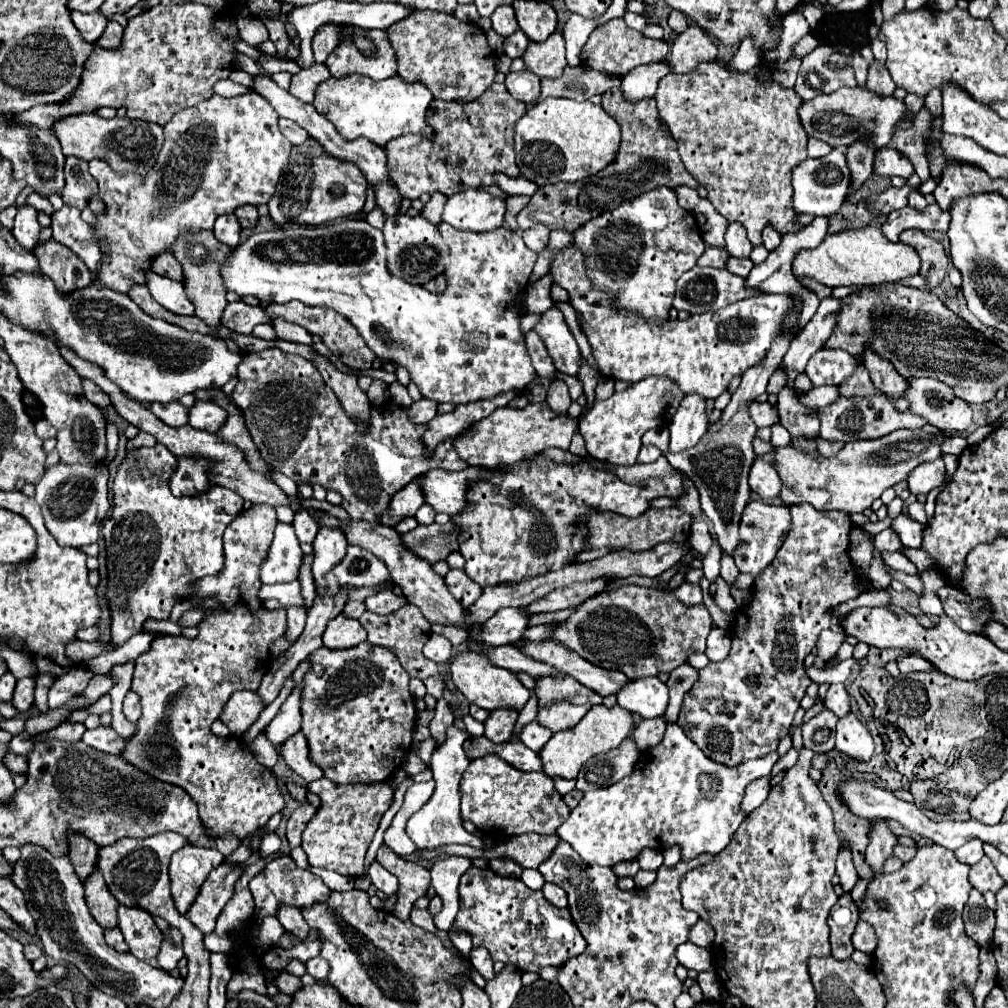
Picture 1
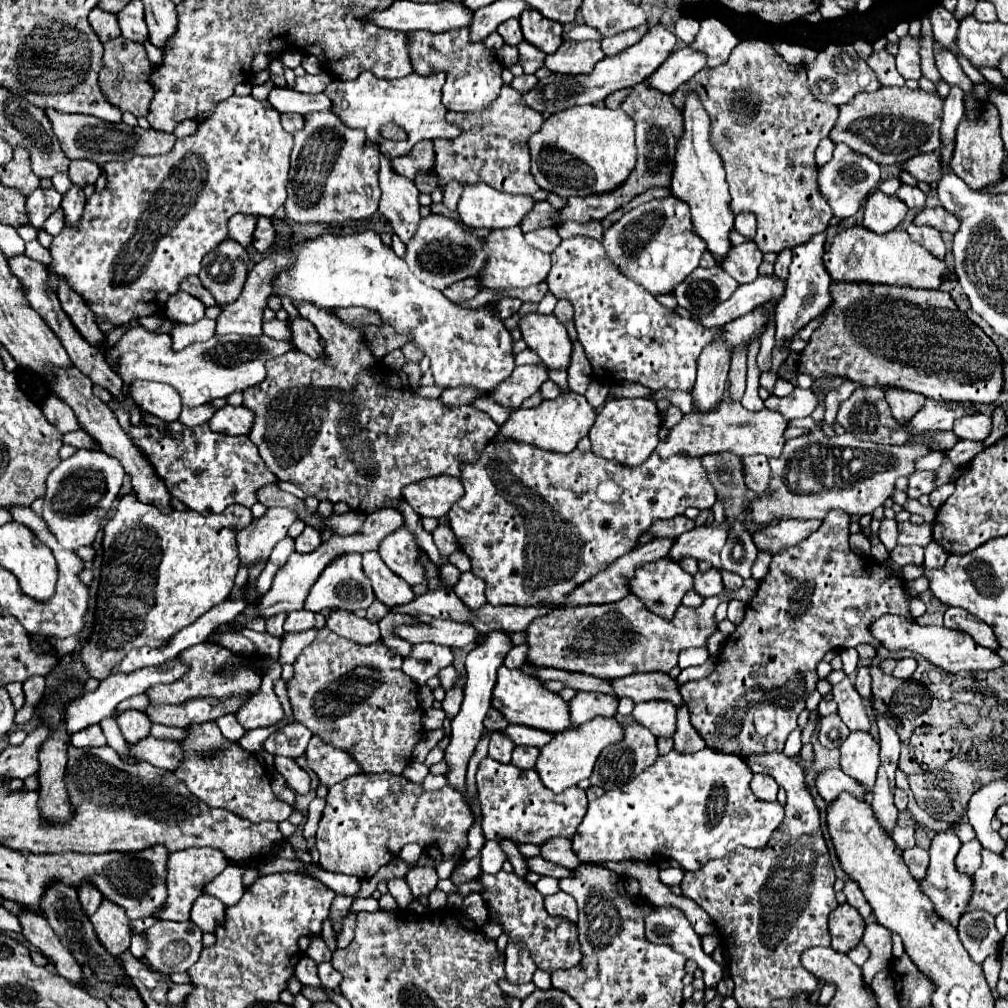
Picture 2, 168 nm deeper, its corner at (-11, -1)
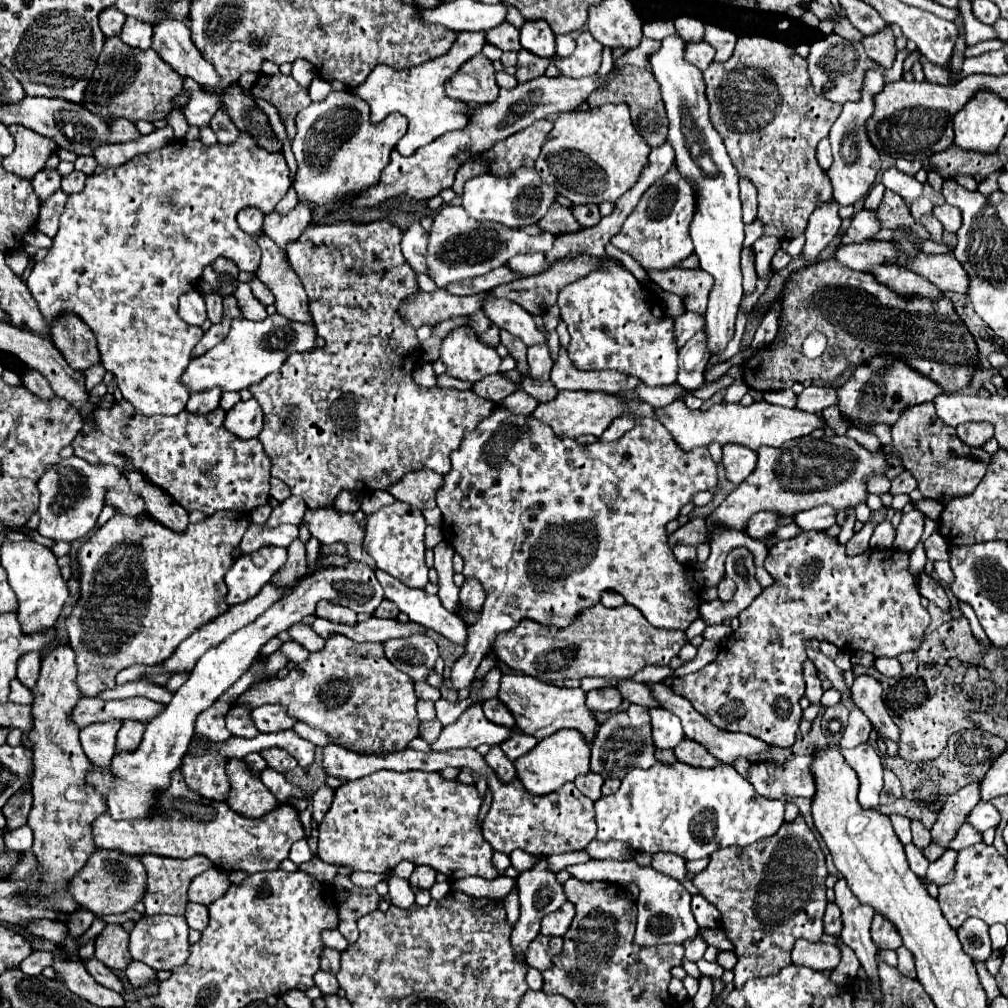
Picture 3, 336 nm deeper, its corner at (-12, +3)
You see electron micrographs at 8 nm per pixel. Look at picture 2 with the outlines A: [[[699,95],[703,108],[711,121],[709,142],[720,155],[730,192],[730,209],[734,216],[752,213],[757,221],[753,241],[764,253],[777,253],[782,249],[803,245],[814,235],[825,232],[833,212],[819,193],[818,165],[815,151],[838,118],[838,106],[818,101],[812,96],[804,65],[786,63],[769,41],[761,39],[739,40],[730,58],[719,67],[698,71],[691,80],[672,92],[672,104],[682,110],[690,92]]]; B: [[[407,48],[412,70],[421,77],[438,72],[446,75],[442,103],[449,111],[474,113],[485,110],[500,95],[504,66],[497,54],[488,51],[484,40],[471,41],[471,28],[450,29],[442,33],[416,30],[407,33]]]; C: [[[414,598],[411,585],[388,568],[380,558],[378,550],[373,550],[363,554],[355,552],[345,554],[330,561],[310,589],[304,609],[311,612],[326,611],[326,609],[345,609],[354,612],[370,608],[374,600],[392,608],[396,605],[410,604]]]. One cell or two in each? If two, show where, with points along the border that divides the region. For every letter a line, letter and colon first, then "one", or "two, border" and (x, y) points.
A: one
B: one
C: two, border (363, 554), (362, 570), (370, 583), (376, 599)

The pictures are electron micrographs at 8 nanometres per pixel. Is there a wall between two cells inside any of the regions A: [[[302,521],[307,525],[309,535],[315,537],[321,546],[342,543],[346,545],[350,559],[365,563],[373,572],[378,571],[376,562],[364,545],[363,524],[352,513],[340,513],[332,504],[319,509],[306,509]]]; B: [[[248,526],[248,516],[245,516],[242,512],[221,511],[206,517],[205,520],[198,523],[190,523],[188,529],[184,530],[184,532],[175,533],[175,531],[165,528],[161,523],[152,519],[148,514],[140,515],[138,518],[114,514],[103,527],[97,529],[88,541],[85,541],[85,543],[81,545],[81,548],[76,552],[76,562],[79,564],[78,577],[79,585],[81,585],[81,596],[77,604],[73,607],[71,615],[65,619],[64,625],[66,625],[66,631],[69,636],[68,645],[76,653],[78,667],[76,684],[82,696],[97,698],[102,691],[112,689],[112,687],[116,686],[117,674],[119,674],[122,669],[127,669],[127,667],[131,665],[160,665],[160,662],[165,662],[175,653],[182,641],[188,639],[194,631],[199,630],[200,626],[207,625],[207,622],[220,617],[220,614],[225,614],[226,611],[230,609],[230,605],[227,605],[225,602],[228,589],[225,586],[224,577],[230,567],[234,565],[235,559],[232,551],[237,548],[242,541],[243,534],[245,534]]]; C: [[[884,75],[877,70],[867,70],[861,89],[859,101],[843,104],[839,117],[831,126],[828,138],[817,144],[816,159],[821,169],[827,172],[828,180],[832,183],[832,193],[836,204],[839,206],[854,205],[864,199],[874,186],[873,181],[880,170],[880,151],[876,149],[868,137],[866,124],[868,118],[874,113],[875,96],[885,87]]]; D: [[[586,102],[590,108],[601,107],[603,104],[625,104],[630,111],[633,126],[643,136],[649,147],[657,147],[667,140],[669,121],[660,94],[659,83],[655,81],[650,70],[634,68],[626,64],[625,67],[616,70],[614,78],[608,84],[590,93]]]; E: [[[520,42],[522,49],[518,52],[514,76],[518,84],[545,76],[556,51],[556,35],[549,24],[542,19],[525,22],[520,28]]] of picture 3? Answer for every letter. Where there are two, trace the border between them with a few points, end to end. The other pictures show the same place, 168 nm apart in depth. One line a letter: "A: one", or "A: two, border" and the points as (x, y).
A: one
B: one
C: two, border (828, 138), (832, 162), (826, 171)
D: one
E: two, border (522, 48), (537, 55), (551, 59)

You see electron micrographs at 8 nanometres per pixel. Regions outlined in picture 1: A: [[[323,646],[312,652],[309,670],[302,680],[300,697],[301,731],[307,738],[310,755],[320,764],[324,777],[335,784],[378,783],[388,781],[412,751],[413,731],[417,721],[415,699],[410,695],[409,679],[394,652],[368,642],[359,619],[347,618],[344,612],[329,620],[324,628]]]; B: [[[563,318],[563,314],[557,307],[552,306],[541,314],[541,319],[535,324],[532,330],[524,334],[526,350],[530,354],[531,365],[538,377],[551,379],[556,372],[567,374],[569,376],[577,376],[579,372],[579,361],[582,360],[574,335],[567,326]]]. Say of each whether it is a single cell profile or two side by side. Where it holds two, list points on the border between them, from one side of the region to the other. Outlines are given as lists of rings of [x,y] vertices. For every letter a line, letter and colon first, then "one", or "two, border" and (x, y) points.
A: two, border (367, 640), (364, 639), (350, 647), (339, 649), (323, 646)
B: two, border (532, 330), (538, 335), (552, 364), (558, 370)

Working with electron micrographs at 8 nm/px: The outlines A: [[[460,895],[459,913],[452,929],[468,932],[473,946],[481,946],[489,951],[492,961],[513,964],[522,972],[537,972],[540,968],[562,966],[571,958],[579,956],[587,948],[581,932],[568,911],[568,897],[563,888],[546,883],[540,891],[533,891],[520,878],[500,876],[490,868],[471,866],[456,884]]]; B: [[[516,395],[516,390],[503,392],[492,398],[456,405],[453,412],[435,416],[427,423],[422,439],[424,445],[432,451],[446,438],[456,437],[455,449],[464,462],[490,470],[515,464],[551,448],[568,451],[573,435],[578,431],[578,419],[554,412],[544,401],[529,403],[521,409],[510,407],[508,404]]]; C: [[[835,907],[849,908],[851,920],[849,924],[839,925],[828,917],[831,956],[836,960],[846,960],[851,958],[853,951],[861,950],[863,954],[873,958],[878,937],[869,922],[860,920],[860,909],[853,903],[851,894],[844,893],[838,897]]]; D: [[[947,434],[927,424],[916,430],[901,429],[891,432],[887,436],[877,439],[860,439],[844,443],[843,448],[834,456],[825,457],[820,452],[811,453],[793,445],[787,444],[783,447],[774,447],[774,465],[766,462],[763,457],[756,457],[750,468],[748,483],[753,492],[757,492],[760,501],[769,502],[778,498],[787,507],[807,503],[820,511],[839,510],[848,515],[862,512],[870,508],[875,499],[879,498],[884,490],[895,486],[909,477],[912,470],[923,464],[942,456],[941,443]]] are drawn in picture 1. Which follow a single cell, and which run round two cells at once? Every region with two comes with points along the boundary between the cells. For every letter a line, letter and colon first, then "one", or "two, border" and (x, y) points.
A: two, border (540, 890), (542, 896), (553, 906), (567, 908)
B: two, border (507, 405), (497, 407), (490, 414), (472, 422), (456, 437)
C: two, border (859, 919), (851, 937), (851, 942), (855, 949)
D: two, border (774, 465), (774, 470), (781, 483), (779, 497)

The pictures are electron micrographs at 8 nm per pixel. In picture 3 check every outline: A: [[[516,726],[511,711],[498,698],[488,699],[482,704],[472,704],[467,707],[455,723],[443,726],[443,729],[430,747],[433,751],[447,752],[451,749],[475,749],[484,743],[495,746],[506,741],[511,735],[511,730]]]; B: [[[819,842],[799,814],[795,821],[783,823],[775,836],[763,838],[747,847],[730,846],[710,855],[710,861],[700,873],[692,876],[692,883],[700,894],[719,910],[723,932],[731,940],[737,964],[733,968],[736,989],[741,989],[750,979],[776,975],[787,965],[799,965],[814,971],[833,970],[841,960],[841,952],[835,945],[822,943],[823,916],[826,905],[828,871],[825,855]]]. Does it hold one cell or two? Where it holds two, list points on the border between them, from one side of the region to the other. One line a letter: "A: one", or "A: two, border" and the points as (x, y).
A: two, border (481, 704), (482, 712), (491, 721), (511, 728)
B: two, border (820, 941), (812, 942), (810, 940), (798, 939), (790, 950), (790, 961), (792, 963)

